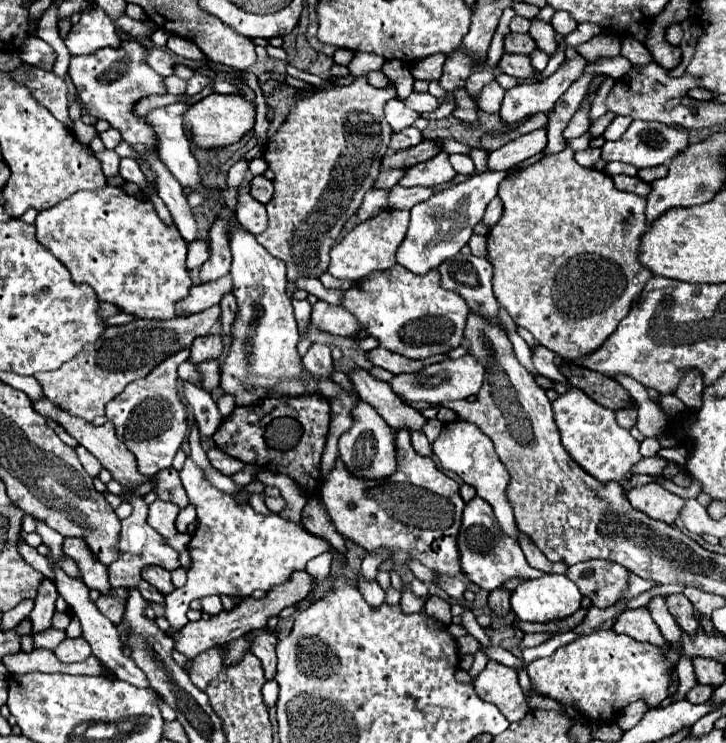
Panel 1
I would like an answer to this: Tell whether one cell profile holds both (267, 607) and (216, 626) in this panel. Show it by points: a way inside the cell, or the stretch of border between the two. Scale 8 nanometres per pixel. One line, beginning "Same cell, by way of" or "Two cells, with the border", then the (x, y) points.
Same cell, by way of (251, 620)

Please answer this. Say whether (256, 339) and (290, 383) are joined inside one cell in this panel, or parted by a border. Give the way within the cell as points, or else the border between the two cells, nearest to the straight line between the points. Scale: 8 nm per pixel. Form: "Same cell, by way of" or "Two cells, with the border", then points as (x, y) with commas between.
Same cell, by way of (270, 362)

